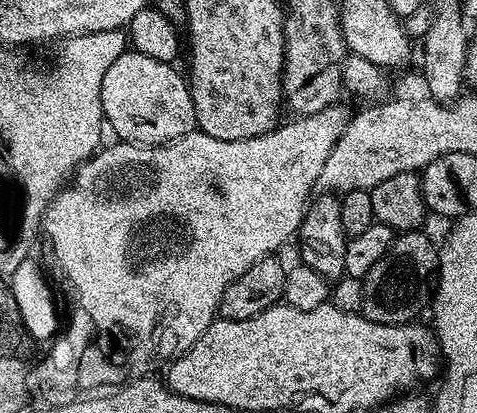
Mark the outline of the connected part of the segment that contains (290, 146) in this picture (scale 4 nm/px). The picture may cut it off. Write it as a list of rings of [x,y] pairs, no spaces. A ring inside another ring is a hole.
[[[336,103],[336,104],[333,104],[333,105],[330,105],[330,106],[329,106],[329,107],[325,107],[325,108],[324,108],[324,109],[322,109],[322,110],[321,110],[321,111],[317,111],[317,112],[316,112],[316,113],[314,113],[314,114],[313,114],[313,116],[311,116],[311,117],[295,117],[295,118],[294,118],[294,119],[291,119],[291,122],[289,122],[289,123],[288,123],[288,125],[286,125],[286,123],[283,123],[283,124],[280,124],[280,125],[279,125],[279,126],[278,126],[278,127],[276,127],[276,128],[274,128],[274,129],[272,129],[272,130],[271,130],[271,132],[269,132],[269,133],[266,133],[266,134],[265,134],[265,135],[261,135],[261,136],[260,136],[260,137],[254,137],[254,138],[253,138],[253,139],[237,139],[237,140],[236,140],[236,141],[226,141],[226,140],[225,140],[225,139],[213,139],[213,135],[205,135],[205,134],[204,134],[204,133],[201,133],[201,132],[198,132],[198,131],[192,131],[192,132],[190,132],[190,133],[187,133],[187,134],[185,134],[185,135],[184,135],[184,137],[182,137],[182,138],[181,138],[181,139],[177,139],[177,140],[176,140],[176,141],[172,141],[172,142],[171,142],[171,144],[169,144],[169,145],[152,145],[152,146],[149,146],[149,145],[133,145],[133,144],[130,144],[130,143],[114,143],[114,144],[115,144],[115,145],[111,145],[111,146],[109,146],[109,145],[110,145],[110,144],[108,144],[108,145],[107,145],[107,146],[106,146],[106,147],[103,147],[103,148],[100,148],[100,150],[99,150],[99,152],[98,152],[98,153],[94,153],[94,155],[92,155],[92,157],[90,157],[90,159],[89,159],[89,160],[88,160],[88,161],[85,161],[85,162],[83,162],[83,164],[82,164],[82,165],[80,165],[80,166],[79,166],[79,168],[78,168],[78,169],[76,169],[76,170],[75,170],[75,172],[74,172],[74,174],[73,174],[73,176],[72,176],[72,177],[71,177],[71,178],[70,178],[70,181],[69,181],[69,183],[67,183],[67,184],[64,184],[64,186],[63,186],[63,188],[62,188],[62,189],[60,189],[60,190],[59,190],[59,192],[58,192],[58,193],[56,193],[56,194],[55,194],[55,196],[54,196],[54,197],[52,197],[52,199],[51,199],[51,203],[50,203],[50,205],[48,205],[48,206],[47,206],[47,208],[46,208],[46,210],[45,210],[45,212],[44,212],[44,214],[43,214],[43,216],[42,216],[42,218],[41,218],[41,230],[42,230],[42,229],[43,229],[43,233],[44,233],[44,235],[45,235],[45,236],[47,236],[47,245],[48,245],[48,247],[49,247],[49,248],[51,248],[51,273],[52,273],[52,274],[51,274],[51,273],[50,273],[50,276],[51,276],[51,277],[52,277],[52,278],[53,278],[53,281],[54,281],[54,277],[53,277],[53,276],[55,276],[55,281],[56,281],[56,282],[55,282],[55,281],[54,281],[54,284],[55,284],[55,285],[56,285],[56,286],[57,286],[57,289],[58,289],[58,285],[57,285],[57,284],[59,284],[59,289],[60,289],[60,291],[61,291],[61,292],[63,292],[63,293],[64,293],[64,295],[65,295],[65,296],[66,296],[66,297],[65,297],[65,305],[66,305],[66,308],[67,308],[67,309],[69,309],[69,308],[70,308],[70,307],[71,307],[71,306],[73,306],[73,305],[75,305],[75,325],[79,325],[79,321],[91,321],[91,313],[111,313],[111,297],[115,297],[115,345],[111,345],[111,333],[103,333],[103,329],[83,329],[83,333],[79,333],[79,329],[75,329],[75,345],[79,345],[79,349],[83,349],[83,365],[79,365],[79,381],[83,381],[83,385],[90,385],[90,386],[91,386],[91,388],[92,388],[92,389],[93,389],[93,390],[94,390],[94,389],[95,389],[95,388],[96,388],[96,387],[103,387],[103,386],[105,386],[105,379],[106,379],[106,378],[111,378],[111,373],[115,373],[115,369],[111,369],[111,361],[107,361],[107,353],[111,353],[111,349],[115,349],[115,361],[119,361],[119,377],[122,377],[122,378],[123,378],[123,369],[127,369],[127,357],[131,357],[131,353],[135,353],[135,357],[143,357],[143,358],[144,358],[144,359],[147,359],[147,360],[149,360],[149,361],[151,361],[151,360],[152,360],[152,357],[154,357],[154,360],[155,360],[155,361],[156,361],[156,359],[157,359],[157,360],[159,360],[159,361],[163,361],[163,362],[166,362],[166,361],[167,361],[167,360],[168,360],[168,358],[170,358],[170,357],[171,357],[171,356],[170,356],[170,354],[169,354],[169,352],[168,352],[168,348],[170,348],[170,349],[175,349],[175,350],[176,350],[176,351],[177,351],[177,352],[178,352],[178,353],[179,353],[179,354],[180,354],[180,353],[183,353],[183,352],[185,352],[185,350],[187,350],[187,349],[191,349],[191,348],[192,348],[192,347],[193,347],[193,343],[197,343],[197,339],[198,339],[198,338],[199,338],[199,337],[200,337],[200,336],[201,336],[201,334],[203,334],[203,332],[205,332],[205,330],[206,330],[206,329],[208,329],[208,328],[209,328],[209,327],[210,327],[210,326],[211,326],[211,322],[212,322],[212,321],[214,321],[214,320],[216,320],[216,317],[217,317],[217,310],[218,310],[218,307],[219,307],[219,300],[220,300],[220,299],[221,299],[221,295],[223,295],[223,294],[224,294],[224,292],[225,292],[225,289],[226,289],[226,288],[227,288],[227,287],[229,287],[229,285],[230,285],[230,284],[231,284],[231,283],[233,283],[233,281],[234,281],[234,280],[235,280],[235,279],[237,279],[237,278],[238,278],[238,277],[239,277],[239,276],[241,276],[241,275],[244,275],[244,273],[245,273],[245,271],[247,271],[247,270],[249,270],[249,268],[251,268],[251,267],[253,267],[253,265],[254,265],[254,264],[255,264],[255,263],[257,263],[257,262],[258,262],[258,261],[261,261],[261,260],[263,260],[263,259],[265,259],[265,258],[266,258],[266,257],[269,257],[269,256],[272,256],[272,254],[274,254],[274,253],[275,253],[275,252],[276,252],[276,251],[277,251],[277,250],[274,250],[274,249],[279,249],[279,248],[281,248],[281,247],[282,247],[282,245],[283,245],[283,244],[285,244],[285,243],[286,243],[286,241],[287,241],[287,240],[289,240],[289,239],[290,239],[290,237],[291,237],[291,240],[292,240],[292,238],[294,238],[294,237],[295,237],[295,236],[296,236],[296,234],[298,234],[298,231],[299,231],[299,225],[300,225],[300,224],[301,224],[301,223],[302,223],[302,221],[303,221],[303,215],[304,215],[304,213],[305,213],[305,212],[307,212],[307,208],[308,208],[308,206],[309,206],[309,202],[310,202],[310,201],[311,201],[311,200],[312,200],[312,197],[313,197],[313,192],[312,192],[312,193],[311,193],[311,188],[313,188],[313,187],[314,187],[314,188],[316,188],[316,186],[318,186],[318,185],[319,185],[319,176],[320,176],[320,175],[321,175],[321,167],[325,167],[325,159],[329,159],[329,151],[333,151],[333,147],[334,147],[334,146],[335,146],[335,144],[336,144],[336,143],[337,143],[337,139],[339,139],[339,138],[340,138],[340,137],[341,137],[341,135],[342,135],[342,134],[343,134],[343,132],[344,132],[344,131],[345,131],[345,127],[346,127],[346,126],[347,126],[347,122],[348,122],[348,121],[350,121],[350,120],[351,120],[351,118],[352,118],[352,116],[353,116],[353,113],[352,113],[352,110],[350,110],[350,111],[349,111],[349,110],[347,110],[347,109],[346,109],[346,107],[345,107],[345,106],[343,106],[343,103]],[[83,201],[85,201],[85,205],[87,205],[87,211],[81,211],[81,207],[83,207]]]

